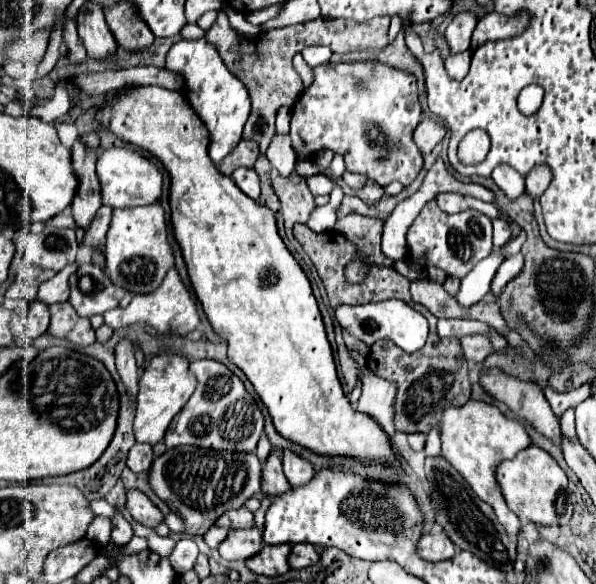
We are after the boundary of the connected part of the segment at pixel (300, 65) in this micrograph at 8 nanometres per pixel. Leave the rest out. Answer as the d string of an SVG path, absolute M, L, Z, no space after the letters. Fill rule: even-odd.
M296 54L292 62L294 70L296 70L303 82L304 88L307 88L314 80L312 68L310 68L310 66L305 62L304 58L302 58L302 54Z

